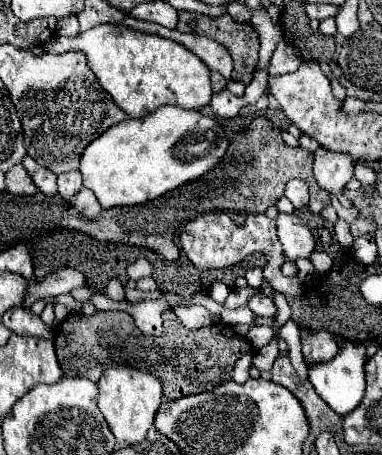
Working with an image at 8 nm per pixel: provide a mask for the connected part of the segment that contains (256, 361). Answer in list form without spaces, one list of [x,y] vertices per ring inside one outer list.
[[[275,335],[273,340],[266,346],[253,353],[253,364],[260,371],[269,371],[279,354],[278,350],[278,335]]]

